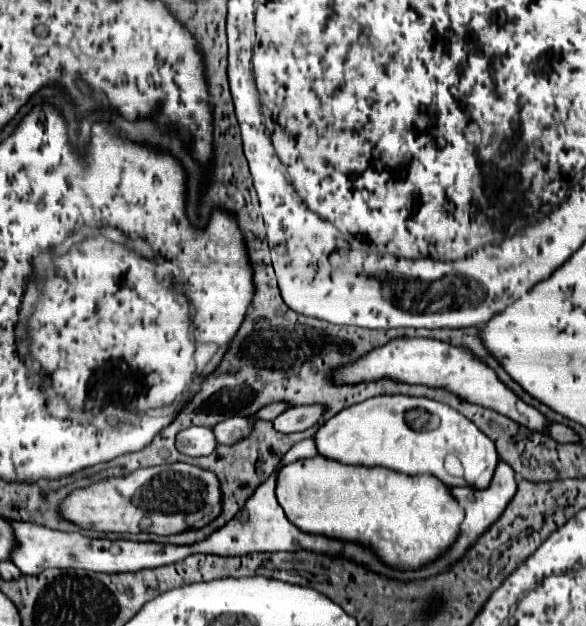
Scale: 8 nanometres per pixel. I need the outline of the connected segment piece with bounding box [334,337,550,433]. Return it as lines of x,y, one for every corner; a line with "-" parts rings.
404,337
404,339
394,339
388,345
370,351
366,357
358,359
356,363
342,367
336,371
336,381
340,383
360,383
368,379
382,379
390,377
402,383
420,383
420,385
430,385
430,387
448,387
448,391
456,391
462,395
462,399
468,399
470,403
476,403
480,407
494,409
502,415
508,415
512,421
544,433
550,425
550,421
532,405
524,403
516,393
512,393
498,377
496,373
484,365
478,357
474,357
468,349
464,347
454,347
444,341
436,339
418,339
418,337

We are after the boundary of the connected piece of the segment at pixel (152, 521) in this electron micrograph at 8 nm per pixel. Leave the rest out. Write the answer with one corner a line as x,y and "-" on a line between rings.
168,463
136,469
126,477
116,477
70,493
62,507
62,517
80,529
94,533
154,533
176,535
202,529
222,513
222,491
218,477
188,463

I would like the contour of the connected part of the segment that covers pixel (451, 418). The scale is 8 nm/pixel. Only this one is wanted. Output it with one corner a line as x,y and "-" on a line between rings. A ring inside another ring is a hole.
382,395
356,403
330,421
314,435
318,453
352,465
382,465
402,473
432,473
450,487
486,489
494,477
500,455
494,443
456,409
426,397
-
452,453
460,459
464,475
452,477
444,469
444,457

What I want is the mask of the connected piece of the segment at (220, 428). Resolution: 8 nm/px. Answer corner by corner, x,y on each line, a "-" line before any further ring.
230,417
214,427
216,439
220,445
234,445
240,439
248,437
254,429
254,421
248,417

